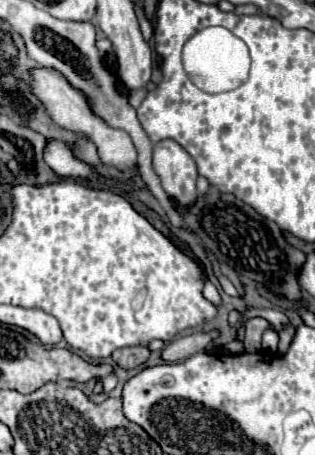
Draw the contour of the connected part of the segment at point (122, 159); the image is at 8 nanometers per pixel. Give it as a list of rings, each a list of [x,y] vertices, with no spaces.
[[[37,68],[33,72],[33,76],[35,76],[33,86],[31,86],[33,92],[47,106],[47,112],[61,128],[67,128],[75,134],[85,134],[85,138],[89,138],[97,146],[99,158],[107,166],[133,166],[133,162],[137,160],[137,150],[135,150],[129,134],[125,134],[123,130],[113,130],[111,126],[105,126],[105,122],[101,122],[101,118],[97,118],[89,110],[87,100],[81,98],[81,94],[77,94],[77,90],[73,90],[73,86],[69,86],[69,82],[65,82],[65,78],[61,78],[61,74],[57,74],[57,70]]]

